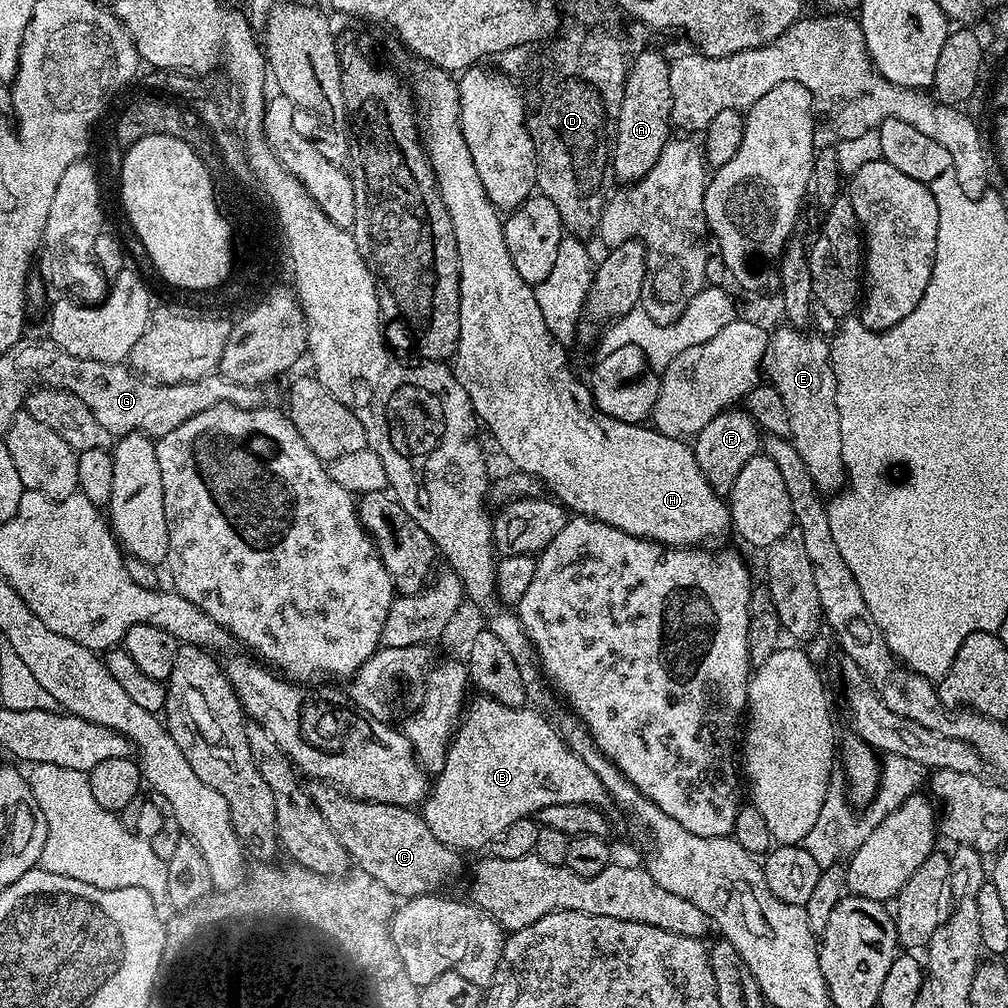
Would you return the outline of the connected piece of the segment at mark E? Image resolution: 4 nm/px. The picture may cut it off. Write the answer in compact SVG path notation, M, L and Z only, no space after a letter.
M783 326L770 336L766 357L766 376L782 394L782 403L790 414L790 439L794 450L802 454L810 478L821 493L832 494L846 484L842 462L842 426L836 405L836 375L830 363L830 344L823 335Z

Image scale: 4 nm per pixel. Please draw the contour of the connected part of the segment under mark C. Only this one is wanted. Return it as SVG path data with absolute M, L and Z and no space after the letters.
M323 782L309 783L307 790L322 818L326 818L326 826L334 830L355 867L393 897L427 896L459 878L464 868L464 860L460 857L463 855L440 842L419 811L402 804L356 800L333 784Z

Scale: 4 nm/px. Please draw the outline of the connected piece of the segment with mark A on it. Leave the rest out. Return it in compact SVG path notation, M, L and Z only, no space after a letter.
M640 52L631 57L624 97L616 115L616 138L612 142L612 174L625 185L634 184L658 162L662 146L673 135L670 60L660 52Z

